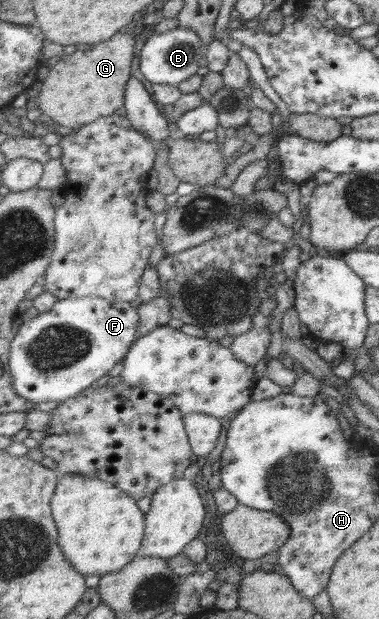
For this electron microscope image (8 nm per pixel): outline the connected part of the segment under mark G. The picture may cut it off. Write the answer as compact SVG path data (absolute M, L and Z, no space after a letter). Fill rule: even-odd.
M129 32L117 33L106 43L93 45L92 49L86 51L69 50L43 82L37 102L44 116L50 116L60 125L80 129L124 108L129 80L134 79L135 52L138 52L137 40Z

